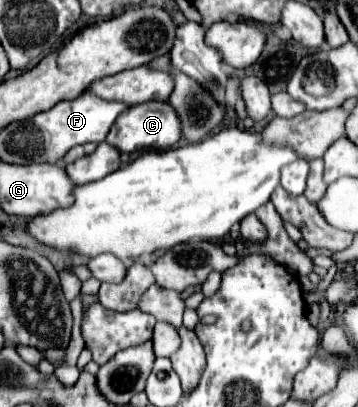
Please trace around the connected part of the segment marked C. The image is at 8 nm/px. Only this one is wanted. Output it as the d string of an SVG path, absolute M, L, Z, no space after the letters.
M144 102L126 108L110 128L106 142L114 146L122 154L132 154L138 150L168 150L176 146L182 138L182 128L178 126L178 116L174 114L174 108L166 106L166 102Z

